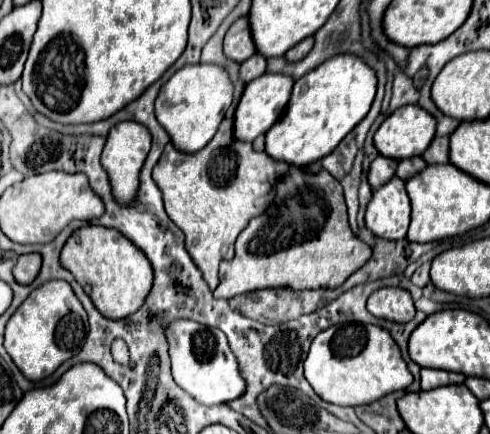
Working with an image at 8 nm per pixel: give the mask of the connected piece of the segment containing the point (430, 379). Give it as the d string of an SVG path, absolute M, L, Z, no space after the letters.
M421 369L421 389L429 391L441 385L453 385L453 383L463 383L465 375L461 373L451 373L451 371L441 371L441 369Z

